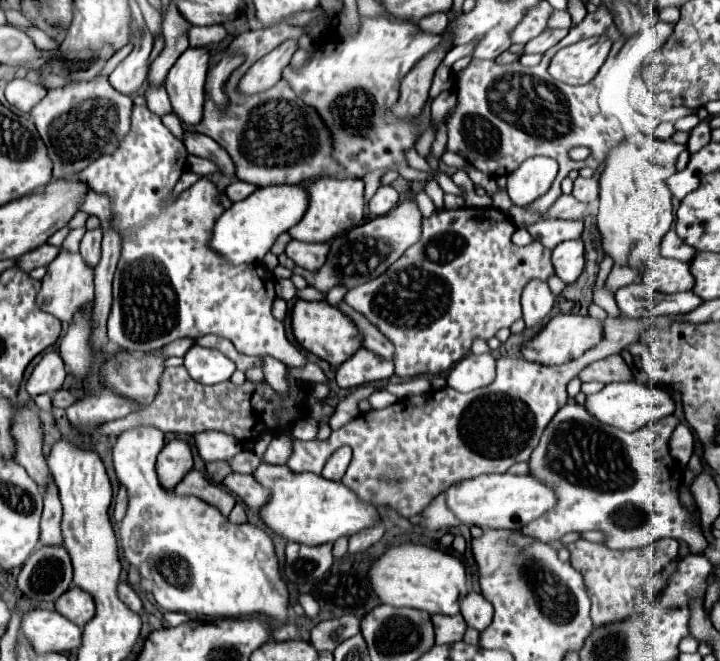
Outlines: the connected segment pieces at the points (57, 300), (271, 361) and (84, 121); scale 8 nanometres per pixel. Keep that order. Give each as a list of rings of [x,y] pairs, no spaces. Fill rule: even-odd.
[[[62,250],[60,256],[48,266],[48,272],[42,280],[42,288],[36,296],[36,304],[40,306],[40,310],[70,324],[74,320],[76,312],[80,312],[80,308],[84,308],[84,304],[94,302],[94,276],[92,276],[92,272],[94,270],[90,266],[86,266],[78,254]]]
[[[260,356],[262,360],[262,370],[264,370],[264,378],[268,380],[268,384],[272,388],[276,388],[276,392],[286,390],[286,366],[280,364],[276,358],[272,356]]]
[[[108,76],[88,82],[70,82],[62,88],[48,90],[46,98],[32,108],[30,116],[54,162],[54,178],[74,176],[82,172],[92,160],[112,154],[120,140],[124,140],[128,134],[130,112],[132,98],[116,92],[110,86]]]

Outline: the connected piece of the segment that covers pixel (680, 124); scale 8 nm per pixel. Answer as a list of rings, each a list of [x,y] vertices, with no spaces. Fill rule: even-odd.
[[[690,114],[690,116],[684,116],[684,118],[676,120],[676,122],[674,122],[674,128],[676,128],[676,130],[690,132],[698,122],[700,122],[700,120],[698,120],[698,116],[696,116],[696,114]]]

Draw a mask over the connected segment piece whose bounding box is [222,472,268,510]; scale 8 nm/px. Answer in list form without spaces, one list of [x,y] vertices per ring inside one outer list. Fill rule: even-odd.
[[[230,472],[222,480],[222,486],[230,494],[236,494],[252,510],[260,510],[260,506],[268,500],[268,492],[264,492],[264,488],[260,484],[256,484],[256,480],[252,476],[246,476],[246,474]]]

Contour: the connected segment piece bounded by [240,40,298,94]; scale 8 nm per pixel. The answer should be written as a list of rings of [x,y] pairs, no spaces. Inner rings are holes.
[[[286,40],[270,54],[260,58],[240,80],[242,92],[262,92],[264,88],[272,88],[282,78],[282,70],[290,64],[294,52],[298,50],[298,40]]]

